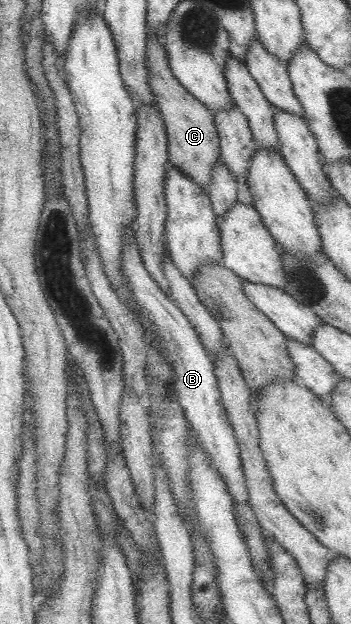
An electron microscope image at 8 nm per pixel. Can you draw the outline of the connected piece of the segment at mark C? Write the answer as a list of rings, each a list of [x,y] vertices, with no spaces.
[[[147,27],[145,35],[144,65],[149,92],[155,101],[155,108],[165,127],[167,137],[167,164],[184,172],[201,188],[211,176],[211,167],[219,161],[218,136],[211,111],[192,97],[171,74],[163,42]]]

